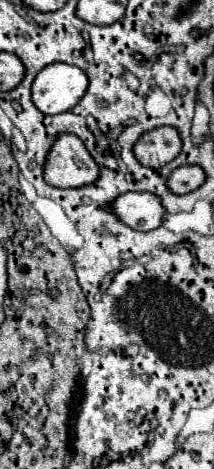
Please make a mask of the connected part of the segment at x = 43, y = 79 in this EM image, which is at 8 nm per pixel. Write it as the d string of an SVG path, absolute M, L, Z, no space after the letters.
M51 63L43 67L31 87L33 103L41 113L55 115L69 111L87 91L87 75L67 63Z

